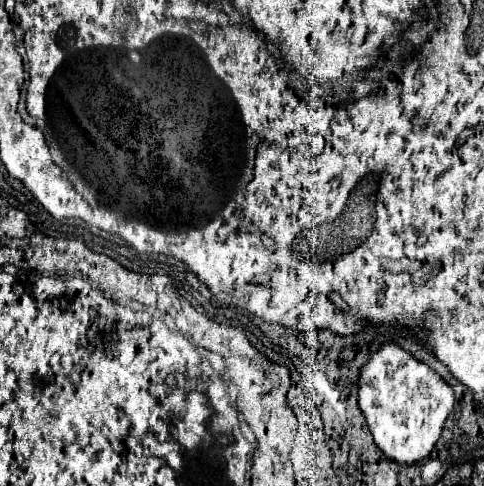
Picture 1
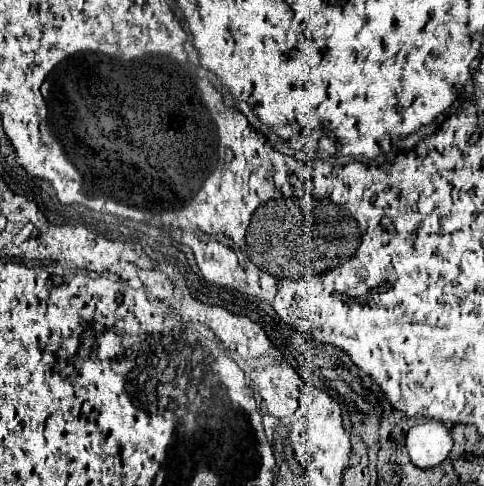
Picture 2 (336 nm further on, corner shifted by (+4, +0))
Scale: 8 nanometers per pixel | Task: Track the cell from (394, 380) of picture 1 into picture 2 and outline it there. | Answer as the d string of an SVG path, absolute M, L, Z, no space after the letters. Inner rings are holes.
M433 419L412 427L404 443L410 461L422 469L442 463L452 449L452 439L445 424Z

